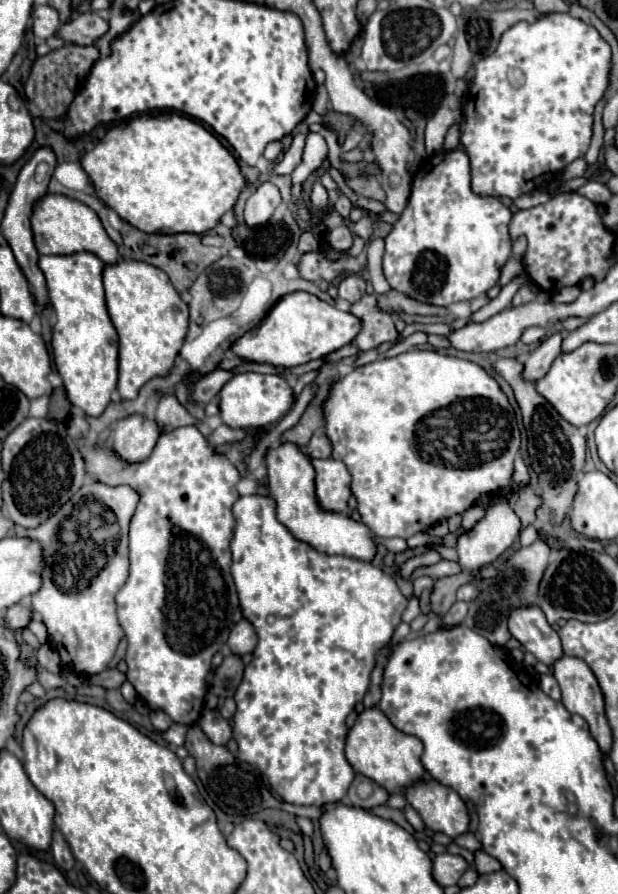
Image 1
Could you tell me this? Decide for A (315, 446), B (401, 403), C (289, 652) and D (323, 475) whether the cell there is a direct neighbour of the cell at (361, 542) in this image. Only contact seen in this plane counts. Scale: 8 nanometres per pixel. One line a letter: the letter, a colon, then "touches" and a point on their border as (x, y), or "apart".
A: touches (307, 453)
B: touches (367, 527)
C: touches (307, 542)
D: touches (316, 496)

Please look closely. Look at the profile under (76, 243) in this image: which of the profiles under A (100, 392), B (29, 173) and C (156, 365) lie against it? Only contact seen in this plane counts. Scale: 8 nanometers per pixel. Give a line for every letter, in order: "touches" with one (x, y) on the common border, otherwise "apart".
A: touches (77, 252)
B: touches (31, 227)
C: touches (112, 262)

